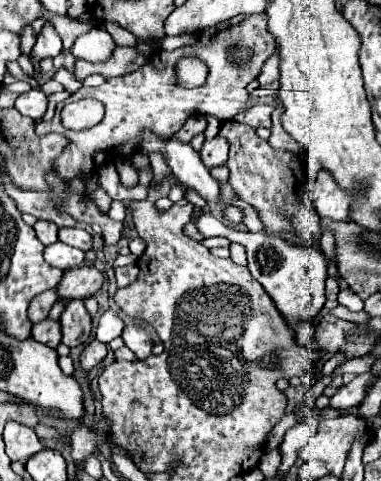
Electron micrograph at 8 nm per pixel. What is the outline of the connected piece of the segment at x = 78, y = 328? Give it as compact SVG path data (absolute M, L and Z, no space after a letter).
M83 300L69 302L59 322L63 330L63 344L69 348L83 344L91 334L91 316L83 306Z

